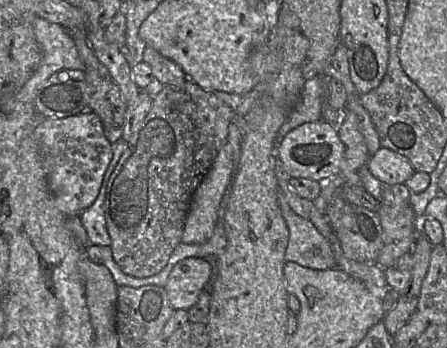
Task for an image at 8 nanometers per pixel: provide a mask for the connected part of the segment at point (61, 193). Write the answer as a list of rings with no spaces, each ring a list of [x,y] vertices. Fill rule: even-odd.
[[[91,110],[62,119],[46,118],[35,129],[49,191],[57,209],[67,216],[80,216],[96,200],[104,174],[113,157],[113,144],[107,139],[100,118]]]

